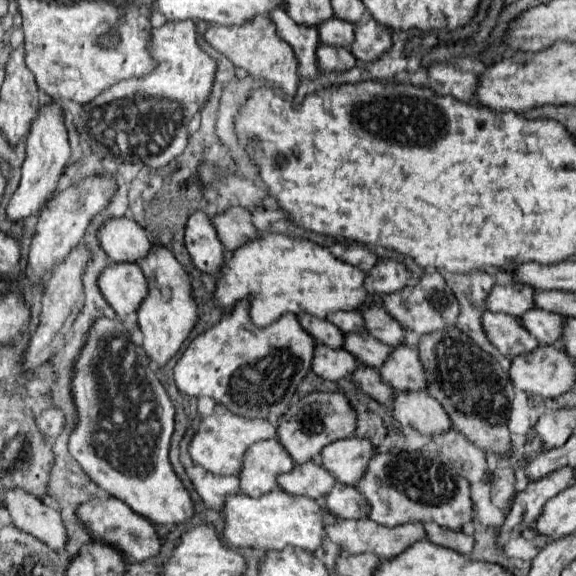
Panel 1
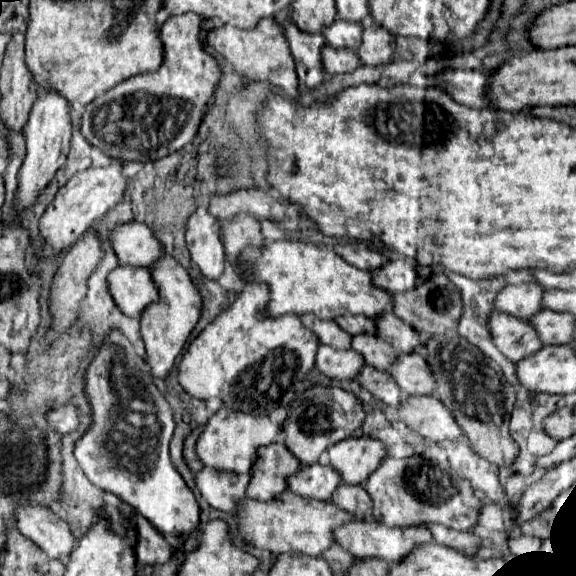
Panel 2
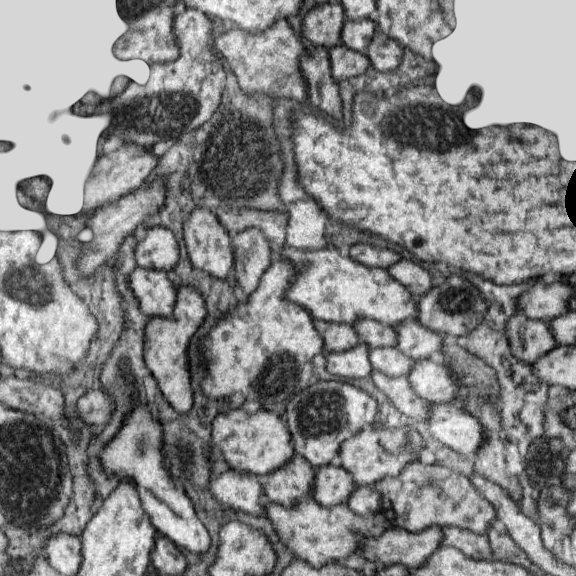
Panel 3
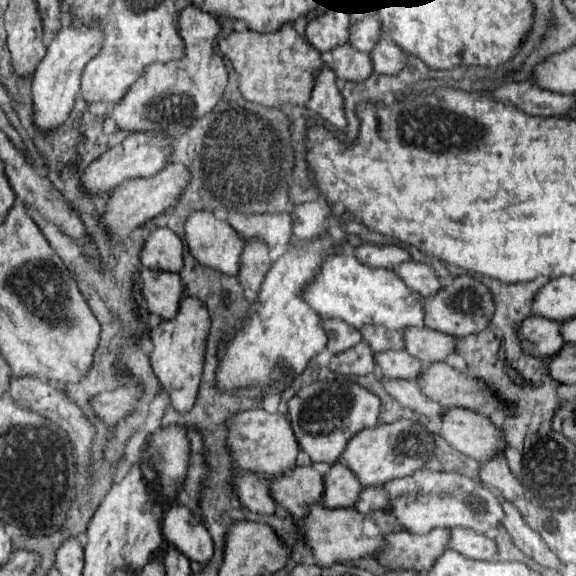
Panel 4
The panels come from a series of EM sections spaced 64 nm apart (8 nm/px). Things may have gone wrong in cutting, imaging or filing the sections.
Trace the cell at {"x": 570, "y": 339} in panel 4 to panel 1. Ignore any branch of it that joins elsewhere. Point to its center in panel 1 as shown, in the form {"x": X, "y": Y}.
{"x": 546, "y": 327}

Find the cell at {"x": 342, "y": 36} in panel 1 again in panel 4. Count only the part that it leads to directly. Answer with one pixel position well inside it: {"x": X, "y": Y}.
{"x": 366, "y": 35}

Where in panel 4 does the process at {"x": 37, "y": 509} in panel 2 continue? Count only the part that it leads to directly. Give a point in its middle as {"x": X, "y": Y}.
{"x": 70, "y": 558}

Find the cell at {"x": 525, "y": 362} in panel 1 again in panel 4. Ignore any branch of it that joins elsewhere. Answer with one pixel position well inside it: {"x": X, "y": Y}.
{"x": 573, "y": 366}

